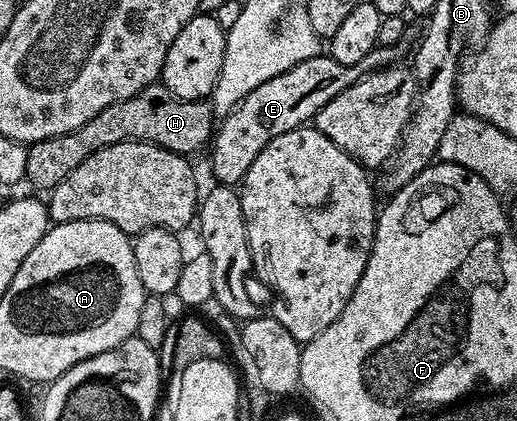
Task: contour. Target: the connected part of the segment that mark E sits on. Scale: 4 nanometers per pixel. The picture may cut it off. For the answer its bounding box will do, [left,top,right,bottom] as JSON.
[209,45,403,187]

